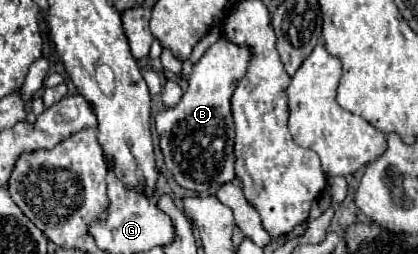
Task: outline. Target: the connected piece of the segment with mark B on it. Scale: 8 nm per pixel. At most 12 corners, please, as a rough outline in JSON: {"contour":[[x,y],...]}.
{"contour":[[228,39],[156,113],[164,165],[198,195],[236,179],[230,97],[250,51]]}

